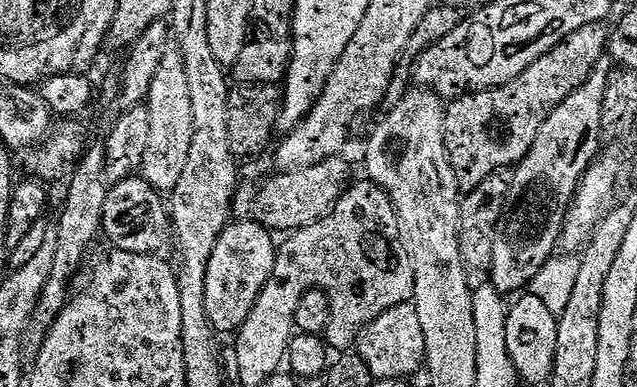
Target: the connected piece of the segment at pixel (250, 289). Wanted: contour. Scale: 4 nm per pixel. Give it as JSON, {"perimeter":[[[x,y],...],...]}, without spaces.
{"perimeter":[[[234,220],[216,240],[212,260],[208,260],[208,280],[204,288],[204,304],[208,320],[219,335],[230,334],[242,327],[252,312],[264,287],[271,285],[276,258],[275,235],[253,220]]]}

